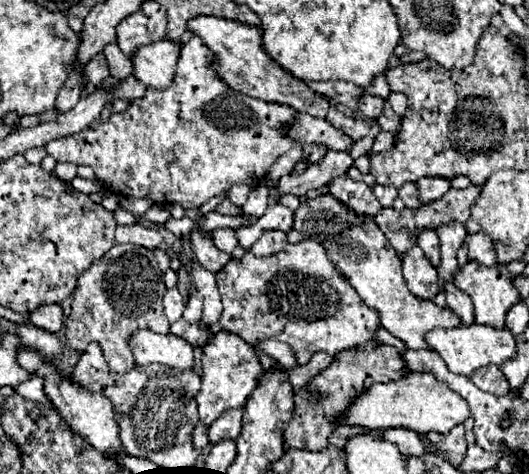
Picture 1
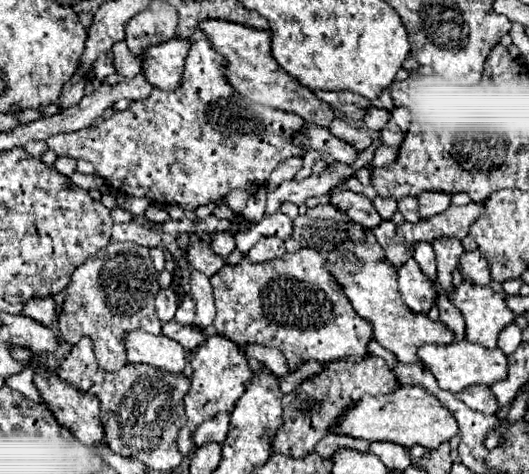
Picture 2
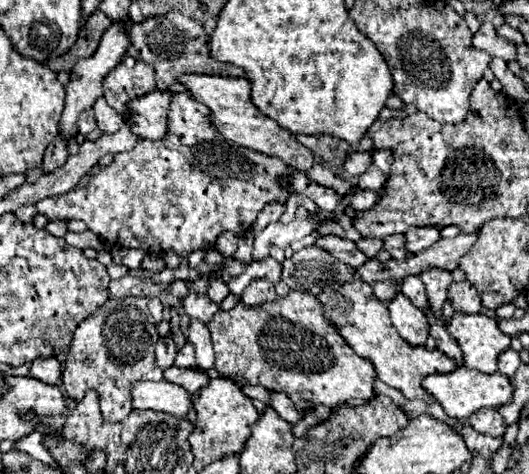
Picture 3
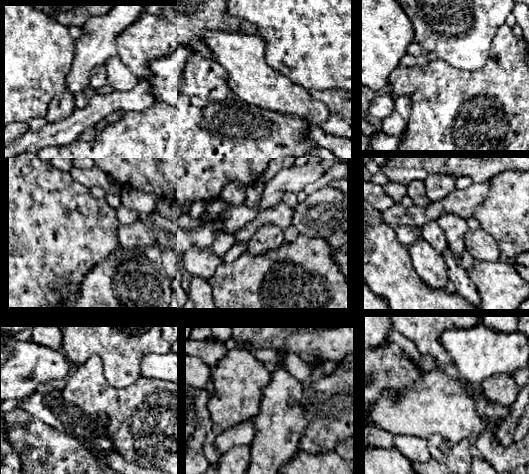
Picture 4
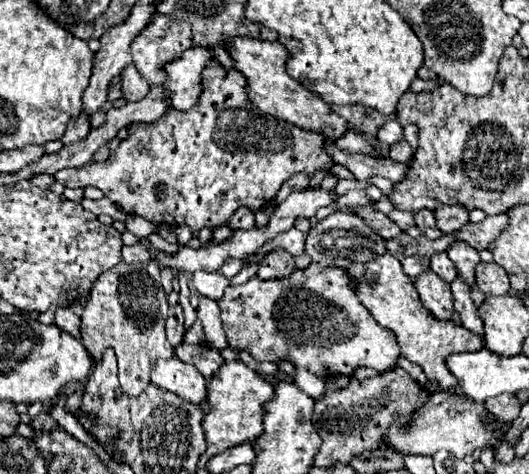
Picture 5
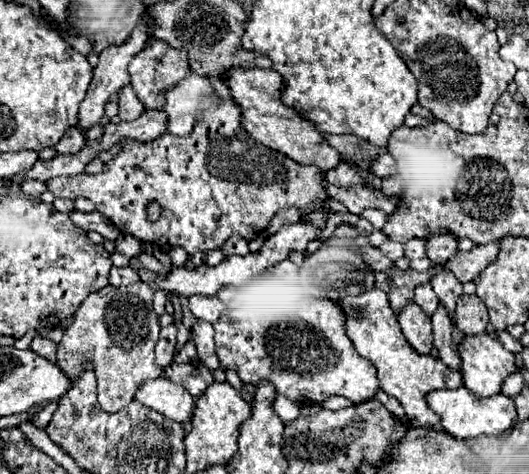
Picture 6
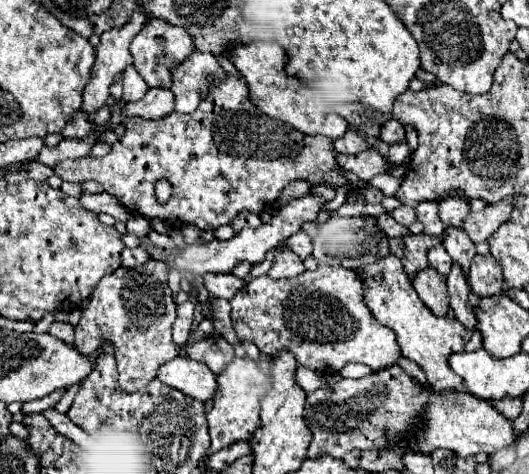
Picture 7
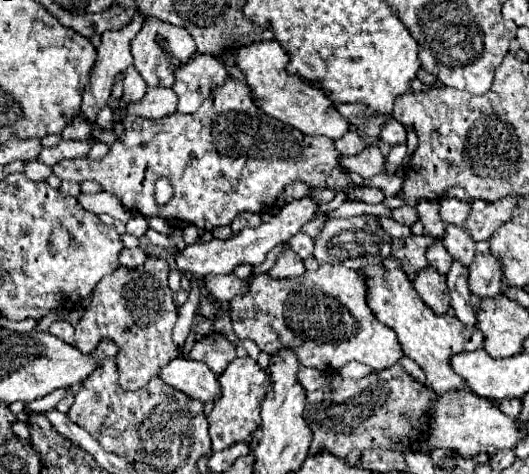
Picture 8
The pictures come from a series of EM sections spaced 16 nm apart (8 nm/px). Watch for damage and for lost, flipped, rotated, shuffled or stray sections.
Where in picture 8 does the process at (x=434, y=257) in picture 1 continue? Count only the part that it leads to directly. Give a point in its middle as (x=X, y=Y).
(x=438, y=257)

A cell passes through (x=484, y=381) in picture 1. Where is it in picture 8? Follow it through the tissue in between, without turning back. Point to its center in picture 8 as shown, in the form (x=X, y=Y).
(x=513, y=408)

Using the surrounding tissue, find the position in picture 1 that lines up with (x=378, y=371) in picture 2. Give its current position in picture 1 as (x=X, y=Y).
(x=388, y=358)

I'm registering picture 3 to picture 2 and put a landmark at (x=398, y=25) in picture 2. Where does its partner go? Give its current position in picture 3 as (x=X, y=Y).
(x=379, y=62)

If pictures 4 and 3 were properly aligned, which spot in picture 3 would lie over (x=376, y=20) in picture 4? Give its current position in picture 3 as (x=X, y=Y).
(x=359, y=68)

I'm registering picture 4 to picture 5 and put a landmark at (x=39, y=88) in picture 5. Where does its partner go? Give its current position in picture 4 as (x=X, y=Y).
(x=20, y=69)

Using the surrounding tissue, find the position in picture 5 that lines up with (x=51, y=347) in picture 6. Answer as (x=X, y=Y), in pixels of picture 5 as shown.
(x=74, y=320)

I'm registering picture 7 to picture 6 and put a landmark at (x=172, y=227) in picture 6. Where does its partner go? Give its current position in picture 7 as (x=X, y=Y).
(x=182, y=205)

